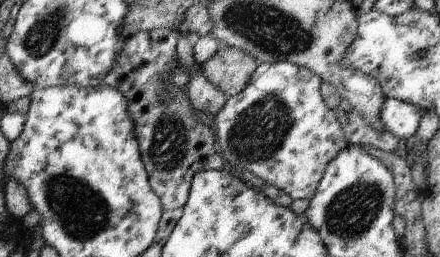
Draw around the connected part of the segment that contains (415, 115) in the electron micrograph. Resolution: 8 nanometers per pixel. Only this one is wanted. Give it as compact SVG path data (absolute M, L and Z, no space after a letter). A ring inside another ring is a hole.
M386 98L380 111L384 129L396 138L412 139L417 131L423 109L397 98Z

